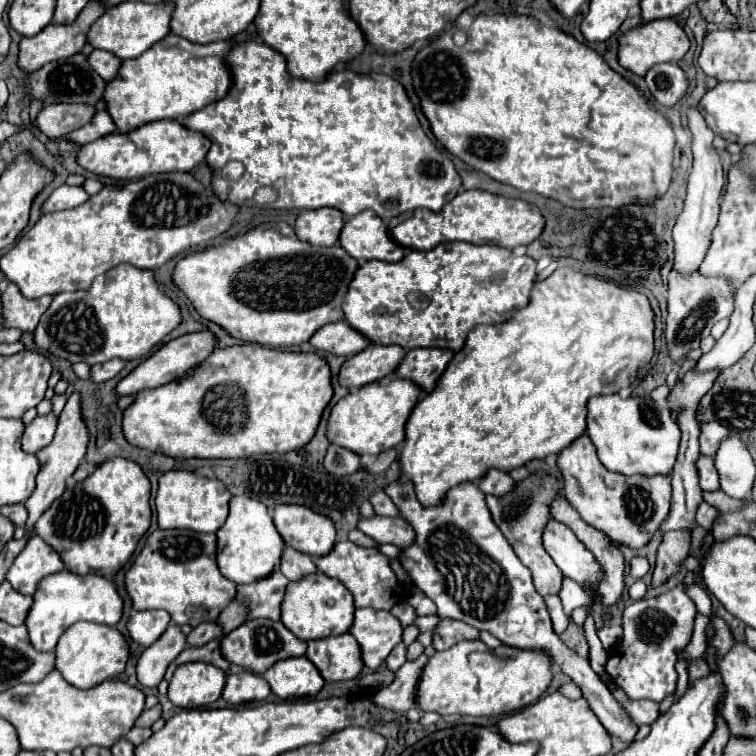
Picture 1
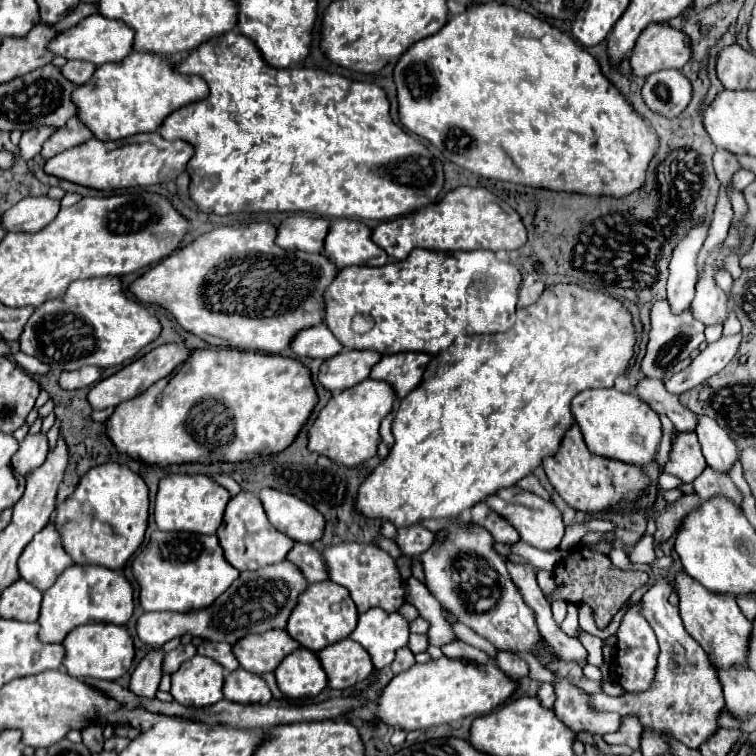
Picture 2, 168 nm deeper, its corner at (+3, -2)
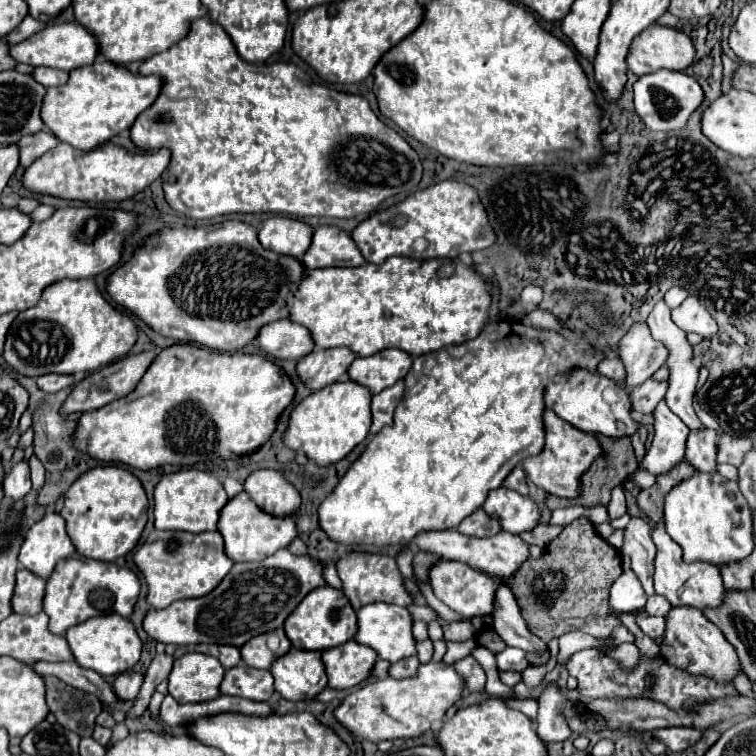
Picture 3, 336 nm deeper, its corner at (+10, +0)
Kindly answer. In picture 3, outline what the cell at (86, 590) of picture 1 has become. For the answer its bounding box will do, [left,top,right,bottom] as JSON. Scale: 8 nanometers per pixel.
[43,553,139,635]

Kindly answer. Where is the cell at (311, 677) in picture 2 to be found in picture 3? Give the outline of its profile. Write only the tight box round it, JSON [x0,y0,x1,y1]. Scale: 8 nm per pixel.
[271,649,327,701]

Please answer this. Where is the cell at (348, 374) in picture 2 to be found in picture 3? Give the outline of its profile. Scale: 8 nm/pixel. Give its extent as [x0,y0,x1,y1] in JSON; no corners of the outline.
[297,347,357,391]

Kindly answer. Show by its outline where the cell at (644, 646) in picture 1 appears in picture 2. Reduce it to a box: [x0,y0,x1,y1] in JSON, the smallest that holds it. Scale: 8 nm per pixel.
[614,605,660,693]

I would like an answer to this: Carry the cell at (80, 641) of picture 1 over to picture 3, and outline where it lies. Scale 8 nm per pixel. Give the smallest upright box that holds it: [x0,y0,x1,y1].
[65,615,141,677]

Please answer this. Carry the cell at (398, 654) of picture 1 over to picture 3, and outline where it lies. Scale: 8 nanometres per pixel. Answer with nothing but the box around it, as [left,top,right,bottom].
[389,655,419,679]

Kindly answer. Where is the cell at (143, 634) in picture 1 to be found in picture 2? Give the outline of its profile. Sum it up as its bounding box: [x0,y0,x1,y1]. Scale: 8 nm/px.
[136,559,308,645]

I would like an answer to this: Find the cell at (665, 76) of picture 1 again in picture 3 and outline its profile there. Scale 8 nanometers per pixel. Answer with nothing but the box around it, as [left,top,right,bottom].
[633,69,703,131]

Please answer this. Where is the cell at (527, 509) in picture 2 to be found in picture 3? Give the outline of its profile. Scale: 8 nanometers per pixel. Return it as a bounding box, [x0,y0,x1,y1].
[483,487,541,535]

